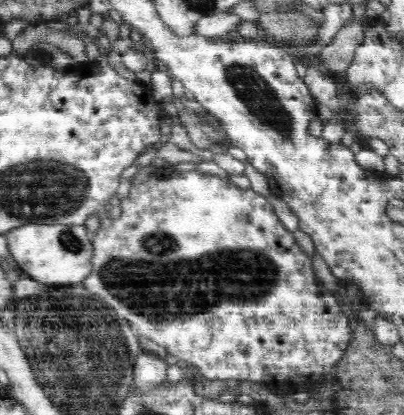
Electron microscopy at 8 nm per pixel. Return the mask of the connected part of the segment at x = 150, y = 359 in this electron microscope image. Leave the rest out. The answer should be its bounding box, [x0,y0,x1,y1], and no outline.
[133,350,169,394]

